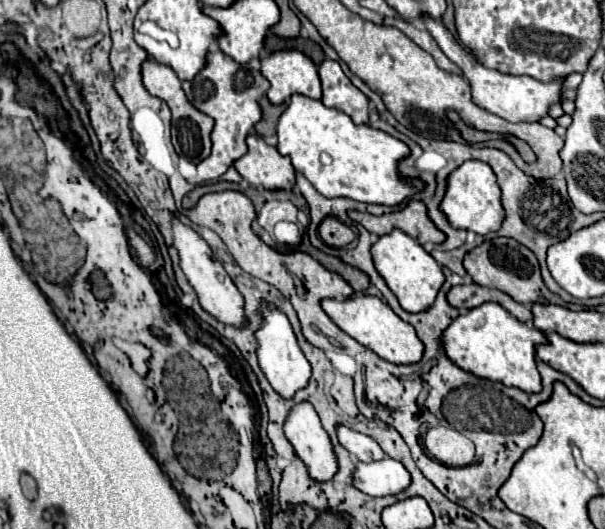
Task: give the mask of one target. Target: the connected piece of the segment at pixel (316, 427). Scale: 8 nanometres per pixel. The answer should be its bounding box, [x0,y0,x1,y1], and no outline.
[283,402,337,480]

